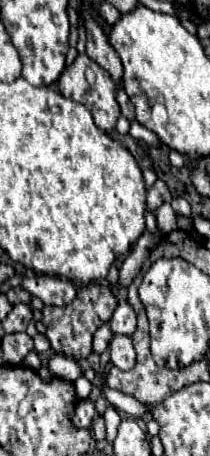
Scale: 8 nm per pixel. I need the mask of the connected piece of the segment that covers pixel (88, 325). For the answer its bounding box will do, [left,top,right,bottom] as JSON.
[42,283,118,359]

